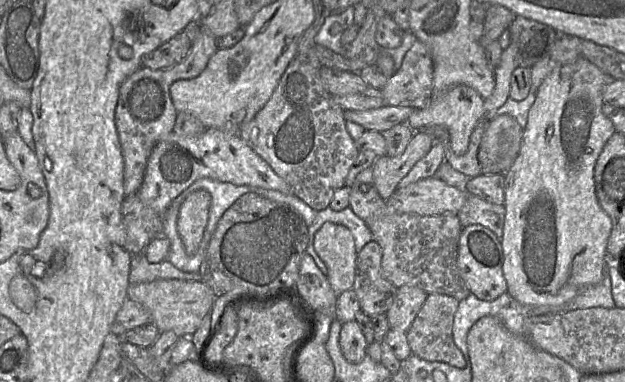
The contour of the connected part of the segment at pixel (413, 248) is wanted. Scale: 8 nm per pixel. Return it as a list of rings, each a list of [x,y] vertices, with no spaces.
[[[371,167],[361,172],[350,187],[349,206],[361,217],[370,229],[373,238],[382,250],[382,270],[384,276],[397,288],[403,285],[417,286],[428,294],[449,295],[458,301],[465,299],[471,292],[462,279],[458,266],[458,242],[463,230],[458,214],[419,215],[415,213],[399,213],[388,207],[380,196],[374,183]]]

